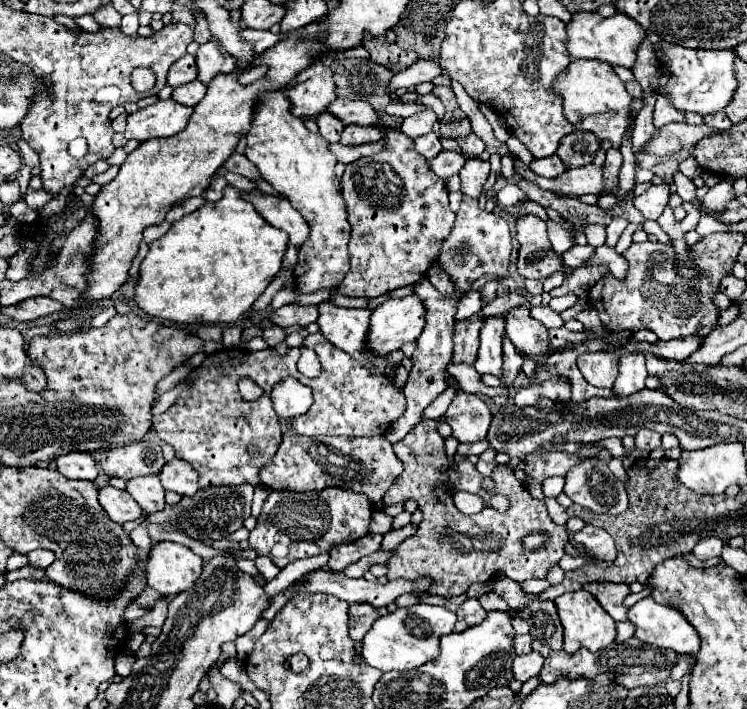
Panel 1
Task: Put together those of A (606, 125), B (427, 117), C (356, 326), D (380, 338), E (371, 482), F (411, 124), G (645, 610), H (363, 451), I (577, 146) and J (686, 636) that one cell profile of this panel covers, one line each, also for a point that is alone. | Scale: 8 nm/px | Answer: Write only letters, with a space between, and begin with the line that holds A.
A
B F
C
D
E H
G J
I

